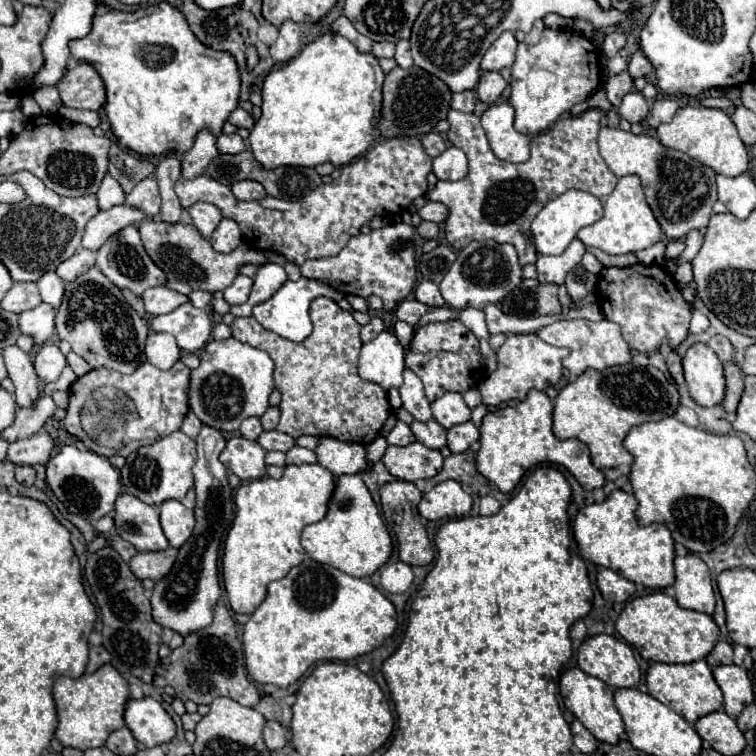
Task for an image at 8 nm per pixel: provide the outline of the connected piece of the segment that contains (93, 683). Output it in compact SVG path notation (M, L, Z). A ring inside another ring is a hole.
M104 664L94 674L84 674L76 680L62 676L56 680L52 694L58 712L56 738L62 746L78 750L104 746L108 734L124 726L124 712L130 700L130 692L128 682L116 668L112 668L112 664Z

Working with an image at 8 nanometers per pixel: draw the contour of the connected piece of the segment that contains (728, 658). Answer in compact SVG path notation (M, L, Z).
M718 642L714 650L706 656L706 662L710 668L716 668L720 664L732 664L732 646L728 642Z

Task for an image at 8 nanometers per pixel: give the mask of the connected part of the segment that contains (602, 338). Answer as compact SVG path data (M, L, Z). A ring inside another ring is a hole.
M556 320L544 328L540 328L538 338L552 346L564 346L570 350L570 356L562 360L564 368L568 368L574 376L580 376L588 368L604 370L608 366L616 364L628 364L630 362L630 348L622 338L620 326L610 322L610 320L600 320L600 322L590 322L590 320Z

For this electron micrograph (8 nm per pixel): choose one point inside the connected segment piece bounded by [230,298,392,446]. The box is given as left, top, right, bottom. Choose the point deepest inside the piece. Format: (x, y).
(322, 395)

